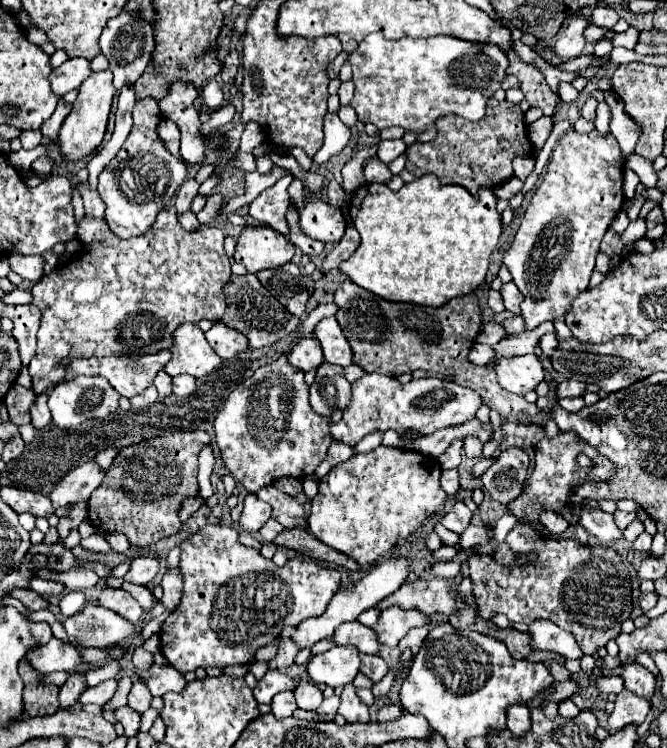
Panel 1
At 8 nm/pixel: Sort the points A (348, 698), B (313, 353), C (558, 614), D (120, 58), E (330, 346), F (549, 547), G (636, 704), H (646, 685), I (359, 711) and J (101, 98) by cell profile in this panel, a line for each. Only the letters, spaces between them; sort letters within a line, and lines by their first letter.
A I
B
C F
D
E
G
H
J

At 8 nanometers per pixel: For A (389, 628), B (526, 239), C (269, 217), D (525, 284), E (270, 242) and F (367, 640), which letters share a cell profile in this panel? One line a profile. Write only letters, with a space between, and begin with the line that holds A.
A
B D
C
E
F

